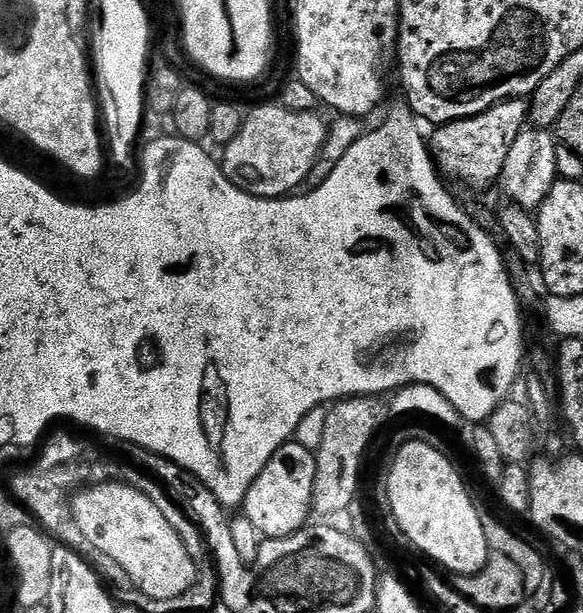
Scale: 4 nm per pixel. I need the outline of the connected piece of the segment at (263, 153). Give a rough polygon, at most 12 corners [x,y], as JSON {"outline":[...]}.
{"outline":[[275,103],[248,110],[222,148],[225,177],[282,199],[310,180],[328,120]]}

